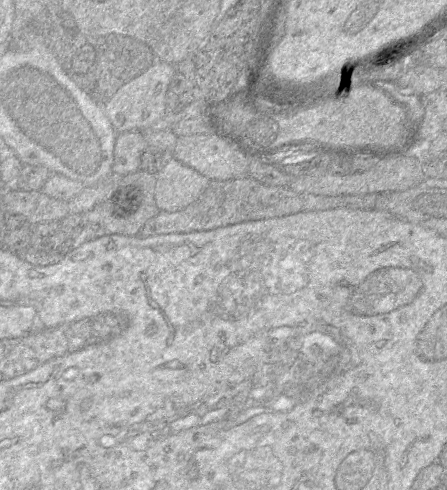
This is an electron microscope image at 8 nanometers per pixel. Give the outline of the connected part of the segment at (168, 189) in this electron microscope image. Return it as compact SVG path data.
M166 157L157 173L155 202L162 212L175 213L193 203L210 179L172 157Z

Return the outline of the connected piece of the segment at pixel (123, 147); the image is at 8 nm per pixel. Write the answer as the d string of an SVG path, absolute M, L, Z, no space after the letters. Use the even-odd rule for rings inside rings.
M141 131L118 133L114 146L113 176L123 177L140 170L141 154L147 147Z

